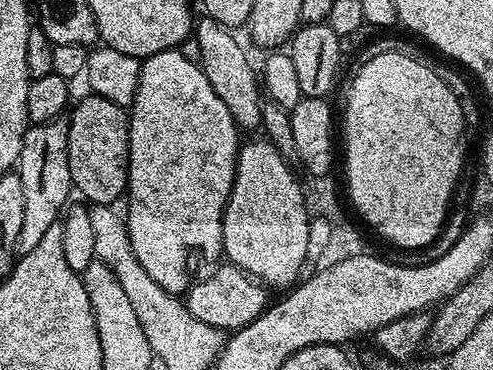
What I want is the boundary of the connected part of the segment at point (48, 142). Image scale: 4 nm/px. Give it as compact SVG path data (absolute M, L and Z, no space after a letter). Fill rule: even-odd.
M58 118L42 124L30 124L25 131L19 175L23 186L23 230L17 239L17 247L22 253L33 249L47 230L62 219L70 203L69 192L74 191L69 169L69 121Z

